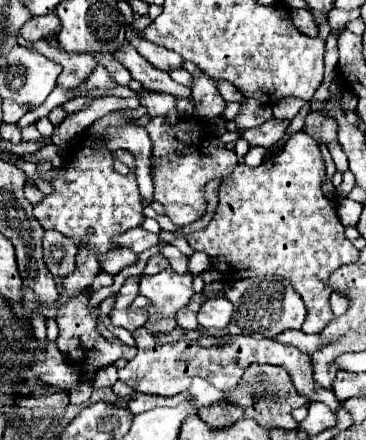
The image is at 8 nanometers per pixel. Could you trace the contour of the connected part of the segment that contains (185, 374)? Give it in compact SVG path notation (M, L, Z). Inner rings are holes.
M138 328L134 334L138 354L126 362L124 368L118 368L118 380L134 388L136 392L144 394L158 394L158 396L176 396L182 390L186 390L192 382L194 376L206 378L210 384L214 384L220 390L230 390L234 388L242 374L251 364L278 365L286 369L290 375L296 390L308 398L308 404L312 402L322 402L326 404L332 412L340 410L340 402L336 402L336 396L332 390L320 390L316 382L312 382L312 366L308 354L300 354L300 350L292 346L282 346L280 342L270 342L270 340L254 340L248 336L234 336L232 344L220 344L220 346L210 346L202 348L198 342L170 342L170 344L158 344L152 338L152 332L146 328ZM288 352L288 356L286 356Z

